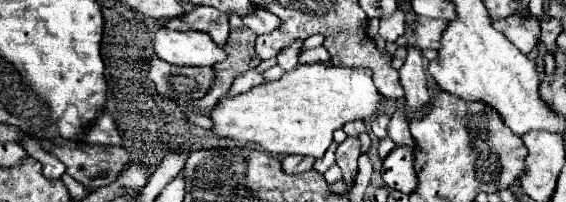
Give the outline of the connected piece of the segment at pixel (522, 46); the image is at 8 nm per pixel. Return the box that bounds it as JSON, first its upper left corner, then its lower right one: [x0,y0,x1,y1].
[494,16,540,54]

